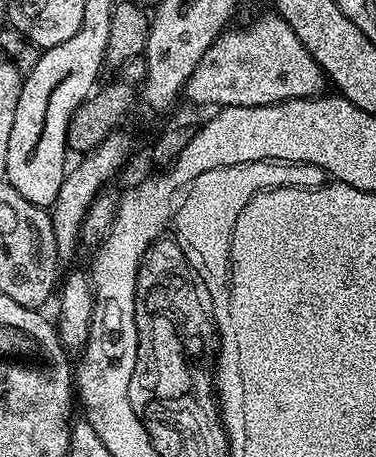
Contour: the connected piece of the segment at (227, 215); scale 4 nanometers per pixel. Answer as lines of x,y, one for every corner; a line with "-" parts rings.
257,160
244,162
240,166
220,166
216,170
204,170
204,174
198,175
191,184
185,185
177,201
176,211
172,216
173,239
177,240
180,250
184,250
184,258
208,286
210,293
225,293
230,278
230,243
236,230
236,218
240,218
244,206
248,206
248,202
252,202
256,194
267,192
270,188
318,188
327,183
327,180
326,172
320,166
291,160

